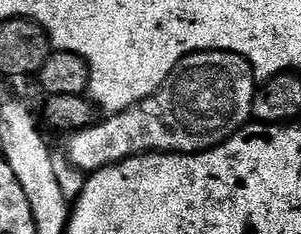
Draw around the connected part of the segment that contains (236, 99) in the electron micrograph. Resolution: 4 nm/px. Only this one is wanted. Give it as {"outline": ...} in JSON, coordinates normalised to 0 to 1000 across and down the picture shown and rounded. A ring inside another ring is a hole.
{"outline":[[[654,222],[635,239],[615,239],[598,269],[571,299],[571,316],[538,355],[535,368],[492,419],[478,419],[465,440],[445,444],[425,470],[409,479],[382,479],[349,500],[352,517],[316,521],[296,547],[272,564],[243,568],[229,585],[233,598],[219,615],[219,650],[233,662],[233,684],[262,718],[276,744],[326,735],[339,718],[352,718],[362,701],[392,701],[402,684],[419,684],[429,667],[482,667],[492,650],[684,650],[698,632],[731,624],[761,590],[781,581],[794,547],[814,547],[834,509],[831,474],[844,449],[844,397],[850,389],[850,346],[837,282],[797,231],[771,231],[767,222]]]}

